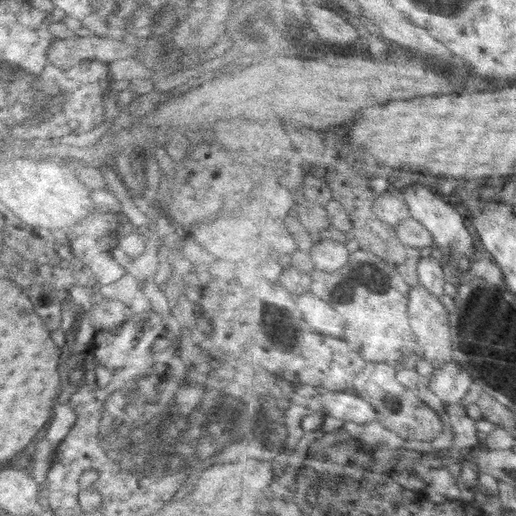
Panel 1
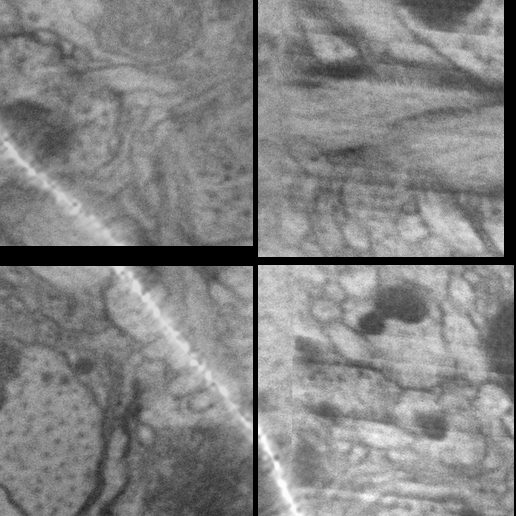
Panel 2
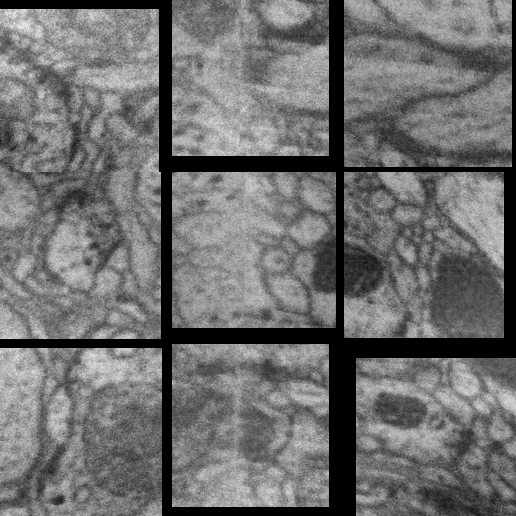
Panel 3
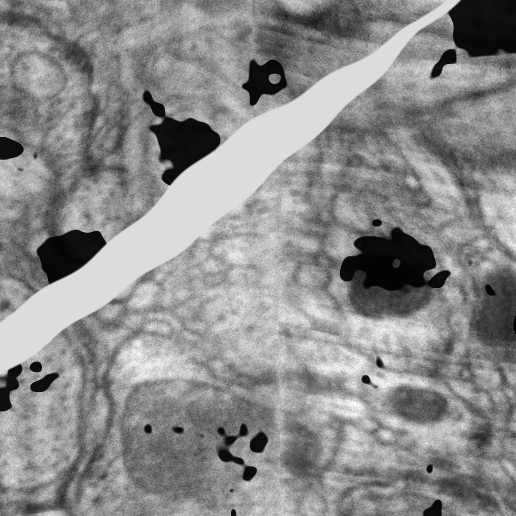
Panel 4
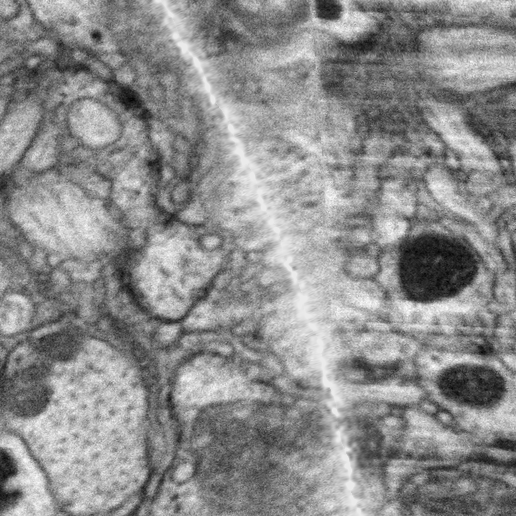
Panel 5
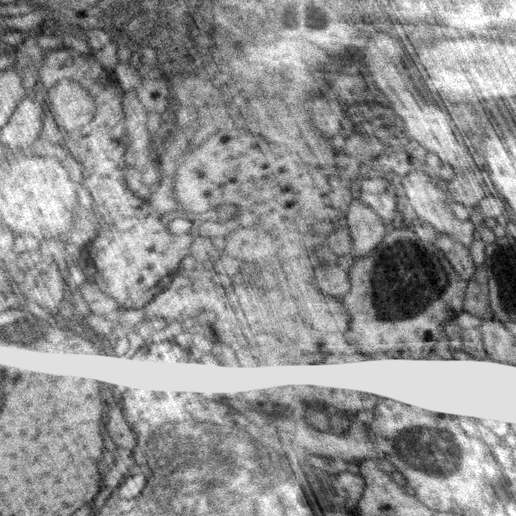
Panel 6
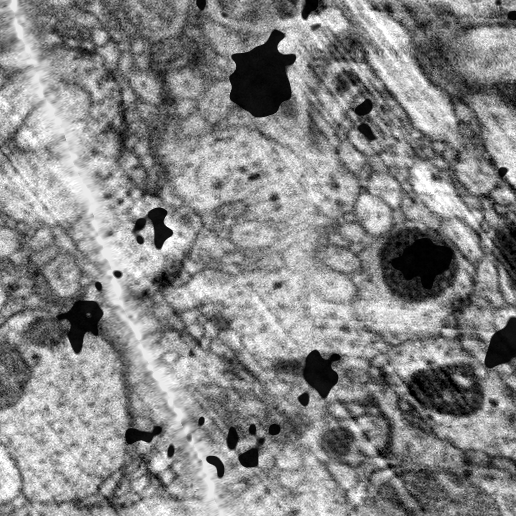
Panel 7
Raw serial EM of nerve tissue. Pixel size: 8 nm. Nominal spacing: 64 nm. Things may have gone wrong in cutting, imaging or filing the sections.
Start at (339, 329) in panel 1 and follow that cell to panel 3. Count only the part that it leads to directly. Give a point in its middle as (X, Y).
(288, 289)

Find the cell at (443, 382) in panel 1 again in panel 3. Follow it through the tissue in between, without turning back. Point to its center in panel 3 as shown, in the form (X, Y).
(466, 380)

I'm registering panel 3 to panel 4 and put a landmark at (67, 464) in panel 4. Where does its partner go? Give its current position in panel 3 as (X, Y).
(27, 461)

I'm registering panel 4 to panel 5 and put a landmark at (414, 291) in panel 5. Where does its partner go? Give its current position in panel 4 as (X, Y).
(364, 306)

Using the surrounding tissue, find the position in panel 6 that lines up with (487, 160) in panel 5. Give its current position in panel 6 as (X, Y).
(466, 171)

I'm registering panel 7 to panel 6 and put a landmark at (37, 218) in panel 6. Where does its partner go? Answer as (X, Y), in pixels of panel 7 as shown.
(52, 221)

